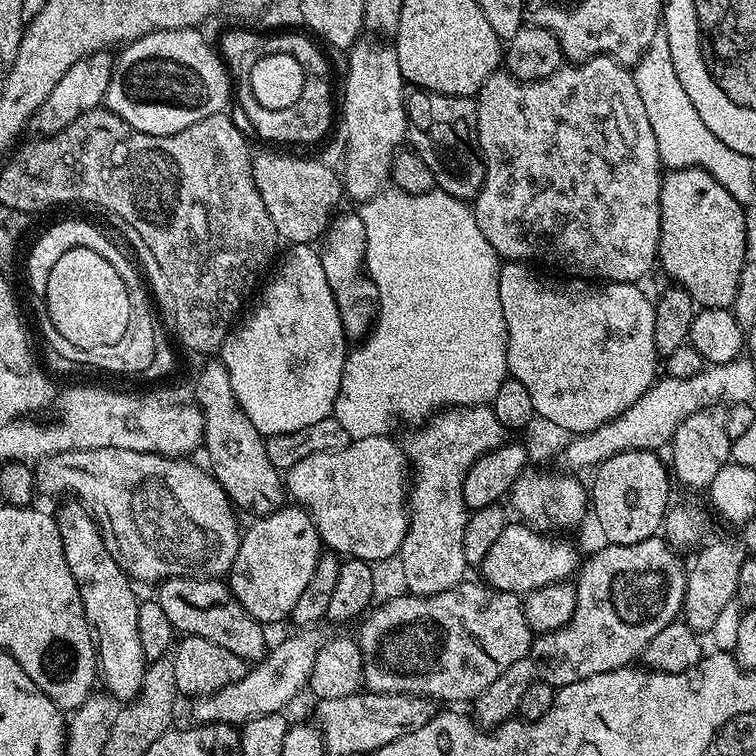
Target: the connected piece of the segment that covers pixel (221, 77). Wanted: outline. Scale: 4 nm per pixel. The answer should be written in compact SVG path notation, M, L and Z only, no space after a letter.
M179 28L165 32L152 32L148 36L139 36L123 49L124 52L114 60L112 77L108 92L104 95L104 104L109 112L118 114L134 130L169 136L175 132L186 130L186 126L194 126L202 118L215 112L225 111L224 103L230 100L230 76L226 65L218 55L217 49L204 41L203 31L195 28Z

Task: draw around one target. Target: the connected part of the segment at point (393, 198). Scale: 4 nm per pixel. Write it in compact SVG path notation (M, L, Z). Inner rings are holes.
M388 186L374 198L363 201L358 208L362 223L366 226L366 252L364 267L366 275L377 288L379 296L378 311L371 331L364 336L359 346L353 347L344 360L344 373L338 390L334 419L342 426L345 436L352 440L361 440L371 436L386 436L393 430L392 416L405 420L412 426L425 423L437 410L446 408L472 408L475 404L488 404L498 394L498 386L509 379L508 375L508 331L506 318L502 314L502 298L498 298L498 274L501 257L496 255L494 246L486 242L482 230L478 230L476 213L465 201L433 190L426 194L406 194L402 190Z

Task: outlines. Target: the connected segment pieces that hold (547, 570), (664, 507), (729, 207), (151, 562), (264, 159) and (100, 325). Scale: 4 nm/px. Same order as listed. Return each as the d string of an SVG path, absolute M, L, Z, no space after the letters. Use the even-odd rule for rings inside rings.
M523 522L515 523L505 523L502 534L494 542L494 546L490 546L484 561L478 565L478 572L484 575L481 576L483 583L489 588L527 594L547 584L567 581L577 571L582 556L576 553L576 548L570 541L564 540L568 538L537 532Z
M637 450L635 452L619 452L618 454L614 454L609 460L606 462L602 462L595 469L594 475L596 477L593 478L592 484L590 480L590 508L594 513L596 512L596 520L600 523L600 532L605 537L603 538L607 543L610 544L637 544L638 542L642 542L643 540L648 540L650 537L657 535L663 529L664 526L664 517L668 515L670 511L670 503L668 504L668 476L670 480L670 468L667 463L664 464L659 460L657 453L652 450Z
M674 168L663 173L660 181L660 254L659 267L664 267L664 272L669 276L669 281L675 282L679 287L685 288L696 301L700 308L726 308L731 309L738 294L739 275L742 273L744 255L746 254L746 218L744 217L745 205L737 201L726 186L715 180L704 168Z
M87 448L48 456L35 465L34 473L37 489L43 495L44 492L48 496L73 492L76 495L73 497L92 513L96 523L106 525L112 556L133 581L159 582L169 580L172 576L220 578L232 571L240 545L242 524L236 521L234 505L220 483L203 467L200 469L190 461L188 458L161 456L159 452Z
M257 153L252 161L252 177L258 192L262 196L262 202L270 213L274 222L277 237L284 239L289 245L315 243L325 232L330 219L337 211L339 200L343 199L343 183L341 177L324 163L308 158L296 158L284 154Z
M66 250L62 258L50 270L50 282L46 286L46 294L43 296L48 304L50 318L59 333L78 347L92 347L107 345L113 347L123 336L129 335L130 316L134 312L134 297L126 292L126 286L122 286L122 278L118 278L118 270L110 266L102 254L94 254L94 250Z

